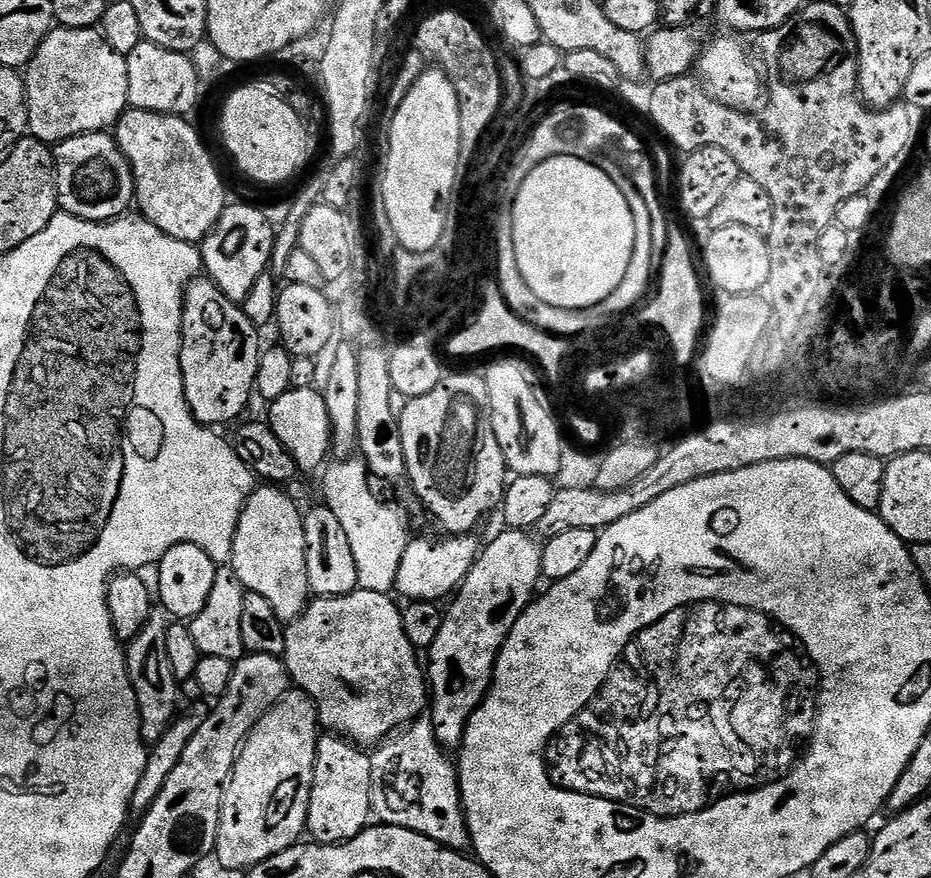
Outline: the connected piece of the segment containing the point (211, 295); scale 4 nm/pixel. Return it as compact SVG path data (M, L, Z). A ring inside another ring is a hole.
M197 278L192 281L184 290L184 313L182 314L182 347L180 348L180 361L182 362L182 378L184 379L184 393L186 394L186 402L192 408L192 417L199 424L205 426L220 426L216 424L228 424L231 420L239 421L244 411L248 408L248 403L254 400L254 389L256 386L256 375L258 374L258 366L260 365L260 353L262 351L262 343L260 344L261 333L255 324L250 322L250 318L246 318L243 307L234 302L230 302L230 298L226 298L226 294L222 294L222 290L218 290L218 286L207 278Z

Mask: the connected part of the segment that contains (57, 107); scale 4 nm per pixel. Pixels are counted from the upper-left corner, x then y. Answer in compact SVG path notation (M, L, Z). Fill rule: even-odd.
M53 27L37 52L32 55L32 61L27 64L26 75L23 77L24 99L28 102L28 132L43 144L55 146L61 140L69 140L87 132L111 129L128 108L127 65L127 59L110 50L104 35L96 28Z

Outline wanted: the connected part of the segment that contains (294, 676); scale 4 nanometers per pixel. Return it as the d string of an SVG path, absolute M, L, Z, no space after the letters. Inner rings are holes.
M359 589L345 596L326 596L309 603L296 620L285 627L283 661L291 683L316 704L316 714L329 733L343 736L357 746L379 746L425 711L430 700L426 672L416 661L418 649L402 630L402 608L391 595Z

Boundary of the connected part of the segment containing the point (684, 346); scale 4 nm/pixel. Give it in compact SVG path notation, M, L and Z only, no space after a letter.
M682 233L669 234L668 245L662 248L662 263L658 268L658 283L655 285L654 295L643 307L650 319L656 320L656 324L664 324L664 328L672 332L672 340L676 340L680 356L684 356L684 361L691 365L702 340L700 327L704 324L704 292L700 289L700 280L696 277L695 266L692 265L692 252L688 249L688 240Z

